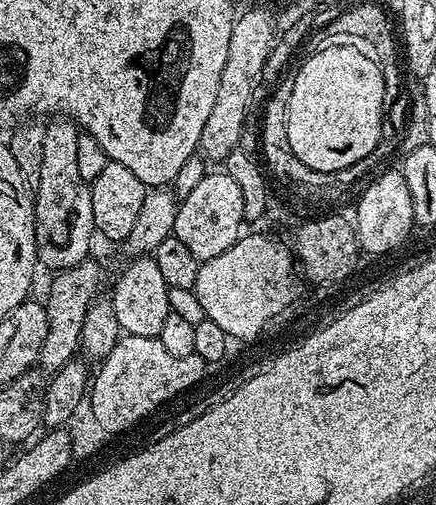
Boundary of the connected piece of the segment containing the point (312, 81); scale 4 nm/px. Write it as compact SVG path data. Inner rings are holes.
M345 42L334 44L337 44L334 48L321 48L314 56L309 56L302 62L297 77L291 80L290 104L287 106L287 142L291 142L295 158L311 166L312 170L323 172L343 170L376 153L387 112L387 106L383 102L383 74L369 52L357 46L348 48L349 44Z

